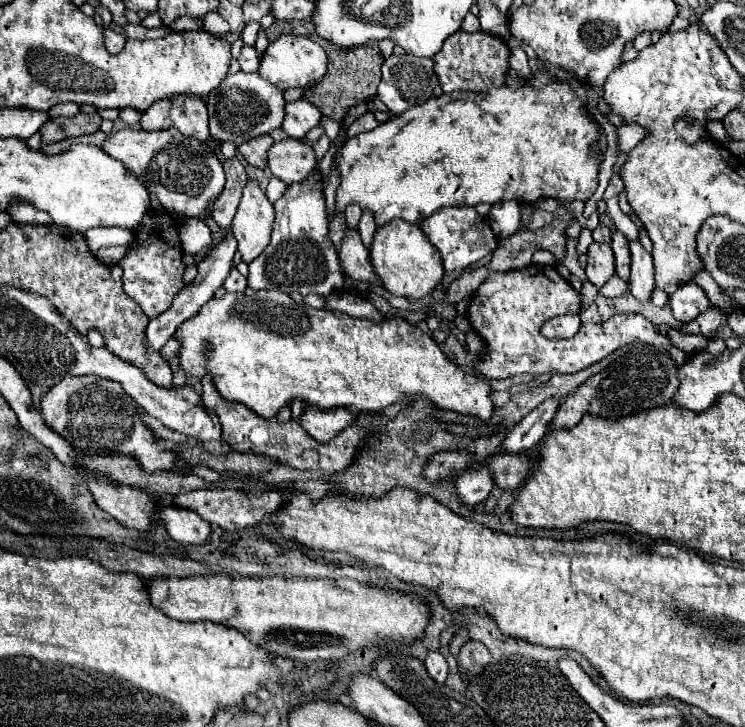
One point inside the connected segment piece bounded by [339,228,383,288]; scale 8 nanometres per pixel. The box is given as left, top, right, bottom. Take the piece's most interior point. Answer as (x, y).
(355, 259)

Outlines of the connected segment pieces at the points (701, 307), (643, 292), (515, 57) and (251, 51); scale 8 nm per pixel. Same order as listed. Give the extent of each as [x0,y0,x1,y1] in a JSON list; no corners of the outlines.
[[669,282,711,322],[629,240,655,300],[509,48,531,78],[239,46,259,72]]

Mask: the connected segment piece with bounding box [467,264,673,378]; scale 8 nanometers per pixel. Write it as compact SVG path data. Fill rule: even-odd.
M531 264L529 268L491 274L479 290L473 294L473 300L467 308L467 318L473 324L475 332L485 340L487 354L475 360L477 372L487 378L509 378L515 374L543 374L543 372L561 372L573 374L579 372L621 346L643 342L659 350L671 350L673 344L667 336L659 334L655 326L639 314L619 314L611 316L601 324L581 324L579 332L573 338L565 340L547 340L539 334L539 328L545 320L577 314L581 310L581 296L577 290L555 270L547 266Z

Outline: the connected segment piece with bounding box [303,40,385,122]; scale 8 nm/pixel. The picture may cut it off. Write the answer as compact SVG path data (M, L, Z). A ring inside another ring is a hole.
M321 40L319 44L323 46L323 50L327 52L327 58L329 58L327 72L325 72L323 80L319 80L315 86L307 88L303 98L307 102L319 106L319 112L323 116L341 122L347 108L351 108L359 102L367 102L377 94L377 84L381 80L381 66L383 66L385 58L379 50L379 42L367 42L365 46L353 48L349 52L339 52L339 50L331 48L331 44L327 44L325 40Z

